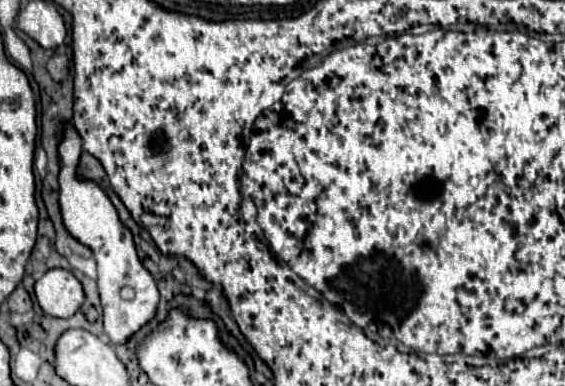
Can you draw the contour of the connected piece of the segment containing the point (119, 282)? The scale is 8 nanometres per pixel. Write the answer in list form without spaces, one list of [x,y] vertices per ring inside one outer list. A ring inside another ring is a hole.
[[[69,125],[65,127],[63,141],[59,145],[61,155],[61,173],[59,173],[59,185],[61,185],[61,215],[67,231],[79,239],[83,245],[91,247],[95,259],[97,259],[97,271],[99,271],[99,295],[103,305],[103,323],[105,333],[111,341],[111,345],[125,345],[131,335],[135,335],[143,325],[147,325],[159,305],[159,291],[153,275],[143,267],[143,263],[137,257],[135,243],[131,231],[119,221],[117,211],[109,197],[103,193],[99,185],[93,181],[81,181],[77,177],[77,165],[81,155],[81,137],[77,131]],[[131,287],[135,291],[133,299],[123,299],[121,289]]]

